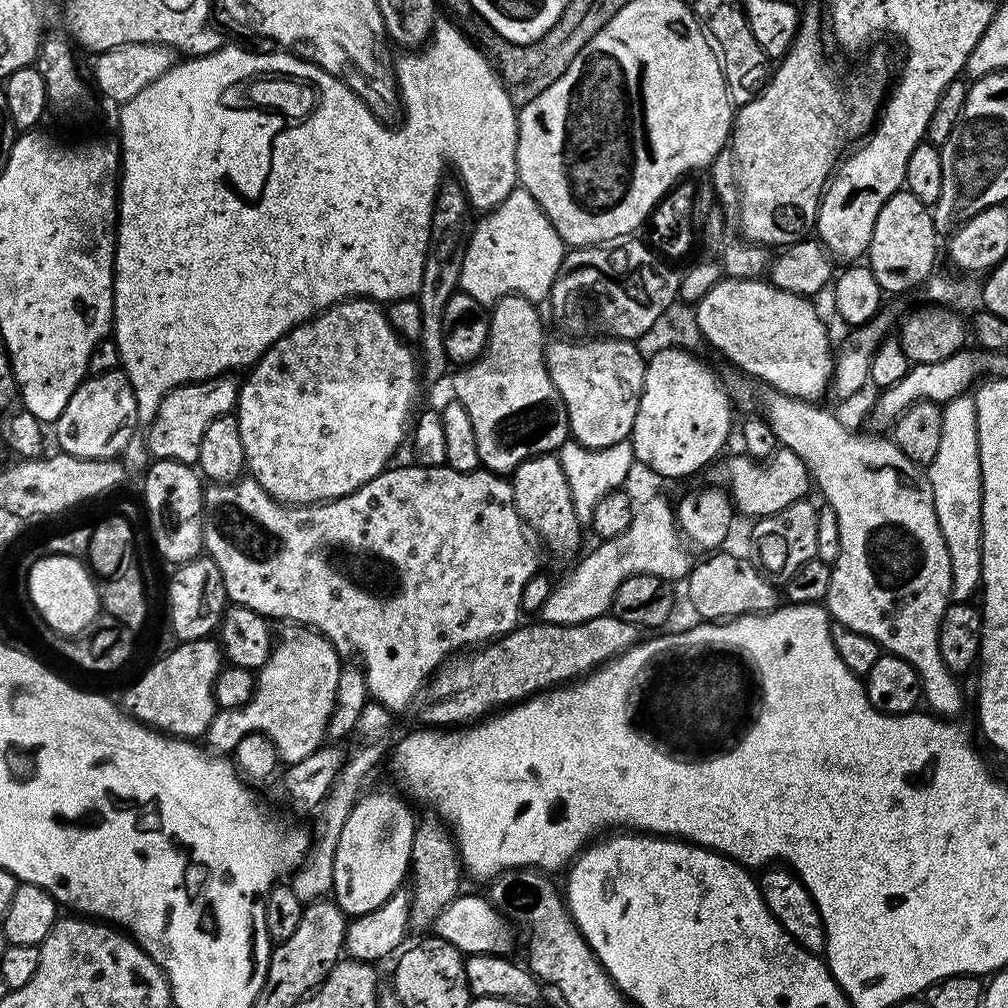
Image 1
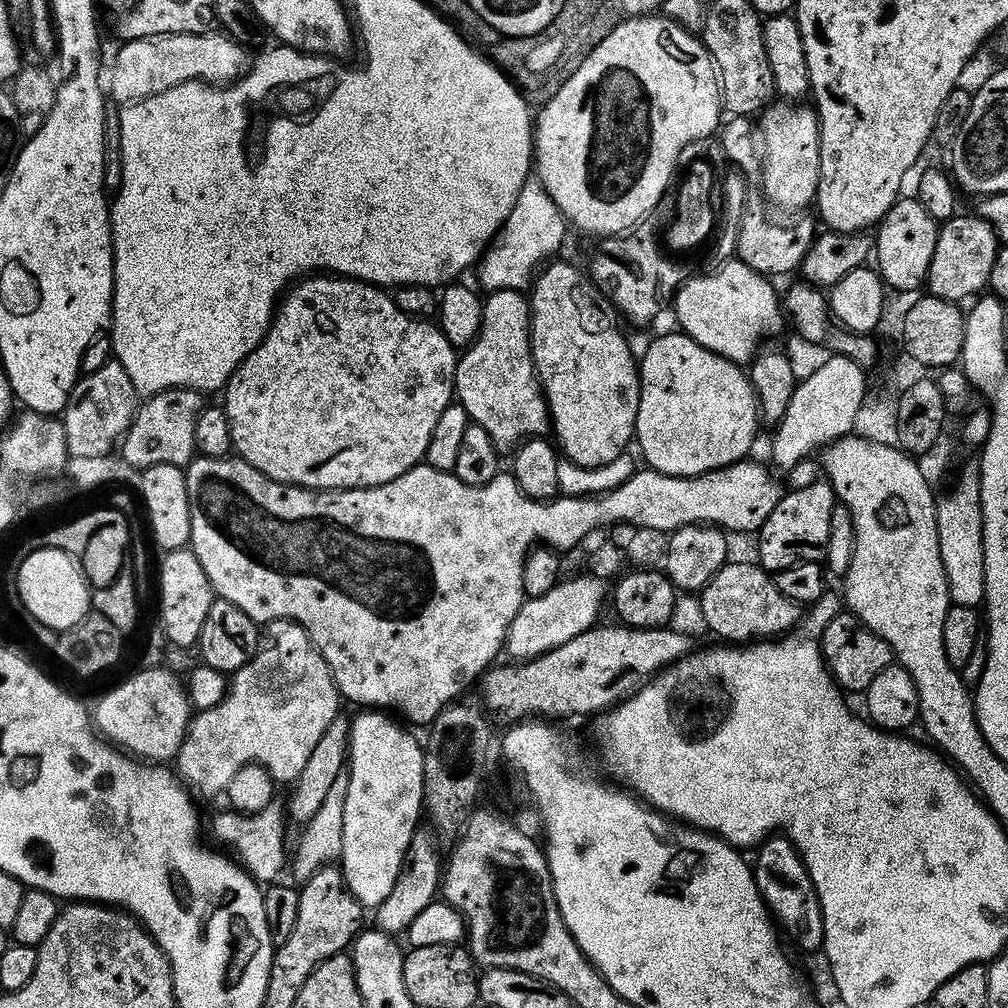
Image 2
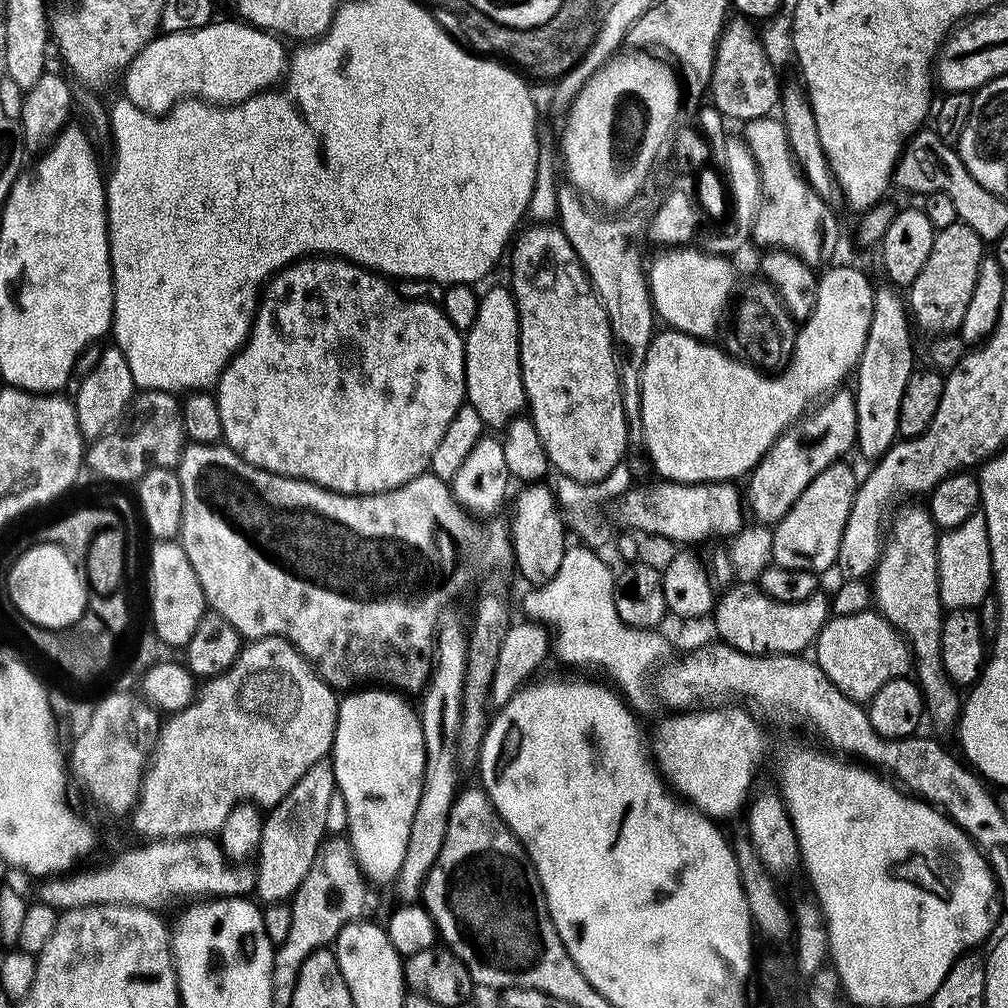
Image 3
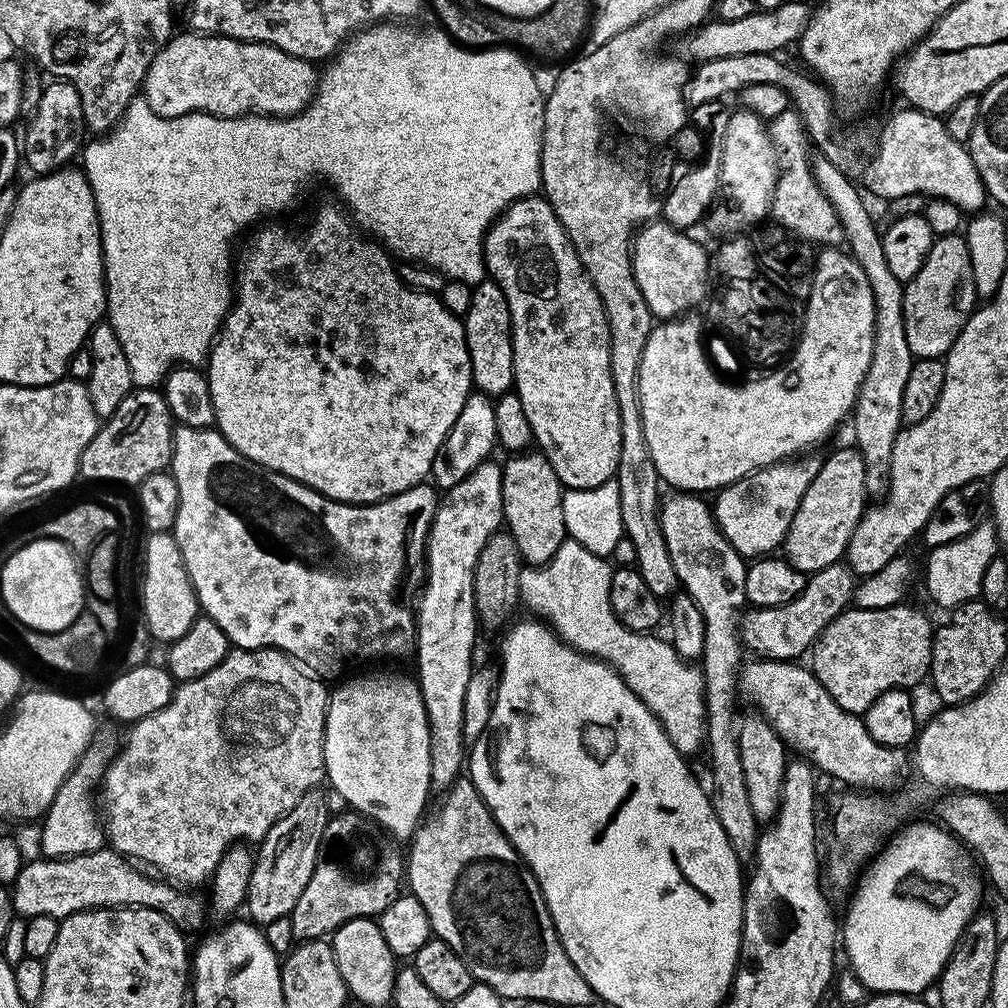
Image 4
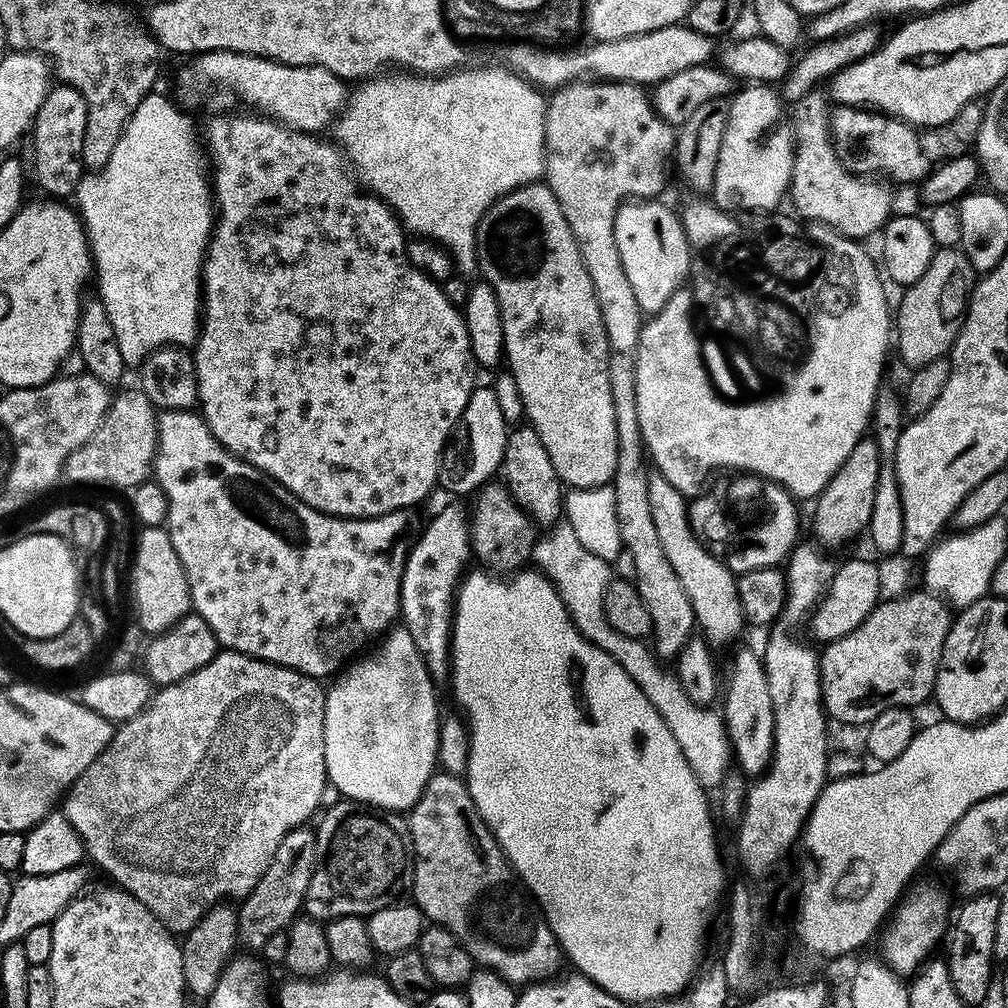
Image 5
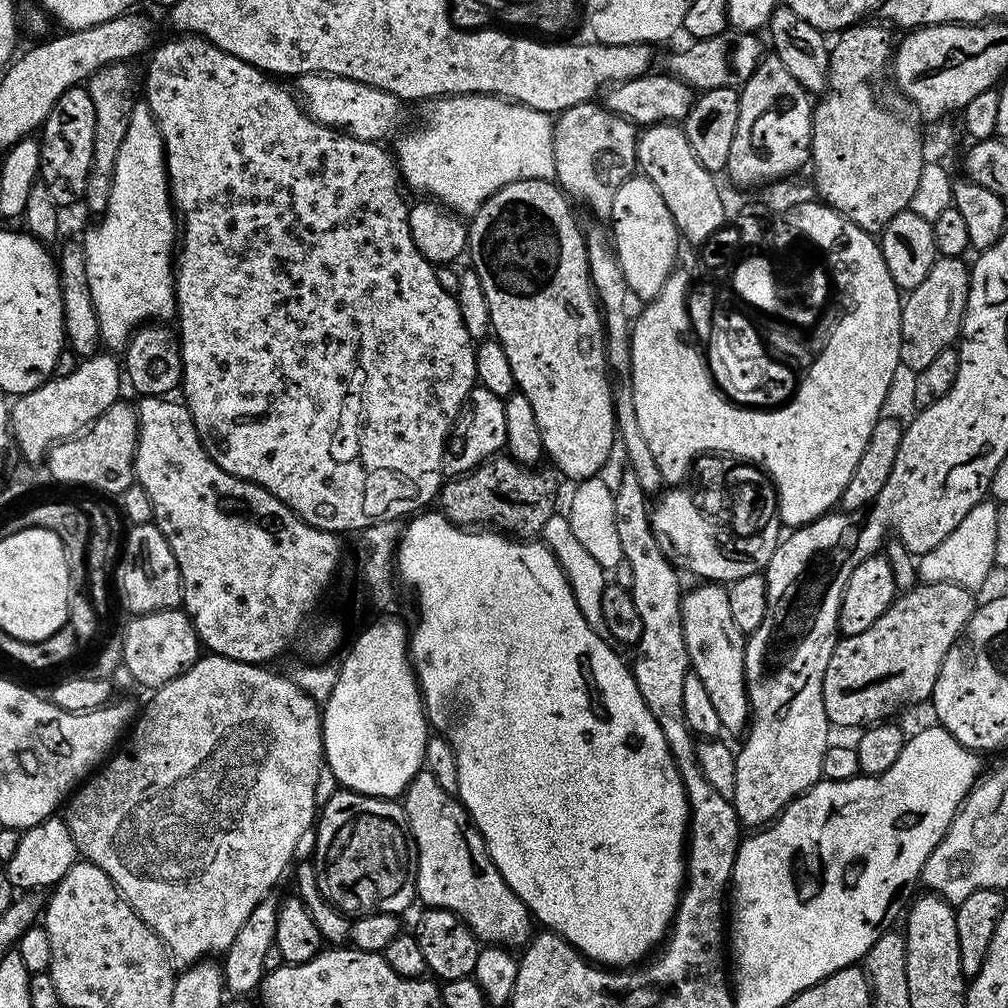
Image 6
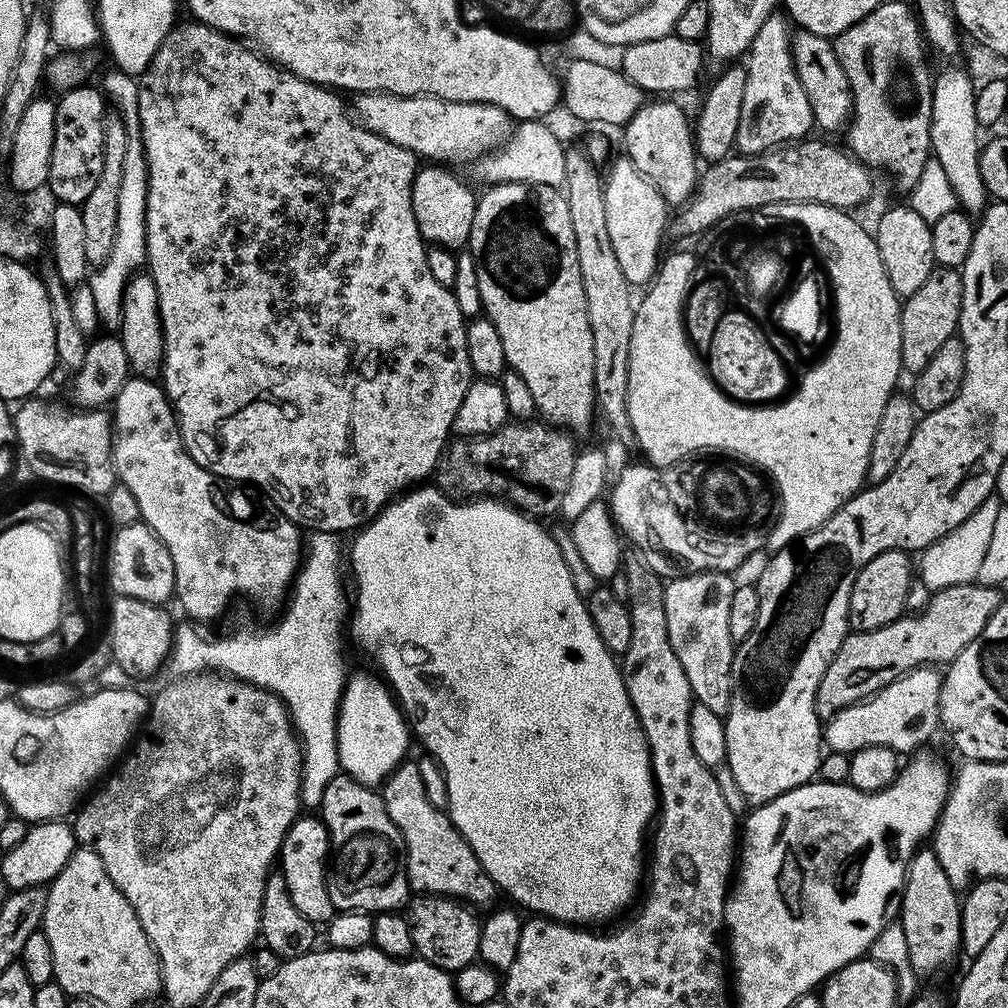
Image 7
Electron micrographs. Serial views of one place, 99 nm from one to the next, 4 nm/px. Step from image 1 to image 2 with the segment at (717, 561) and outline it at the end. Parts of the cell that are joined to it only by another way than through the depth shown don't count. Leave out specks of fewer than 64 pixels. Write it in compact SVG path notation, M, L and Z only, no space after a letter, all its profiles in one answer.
M725 562L698 593L704 624L724 642L752 642L757 638L779 638L795 629L802 616L801 605L778 590L775 579L759 563Z

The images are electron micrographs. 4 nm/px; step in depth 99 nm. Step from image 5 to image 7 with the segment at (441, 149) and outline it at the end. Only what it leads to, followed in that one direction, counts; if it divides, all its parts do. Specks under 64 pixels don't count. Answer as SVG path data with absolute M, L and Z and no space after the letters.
M539 120L517 123L512 135L507 137L508 148L501 147L479 161L478 167L484 175L485 185L545 184L551 188L560 188L566 174L565 145L560 144L559 138L546 125Z

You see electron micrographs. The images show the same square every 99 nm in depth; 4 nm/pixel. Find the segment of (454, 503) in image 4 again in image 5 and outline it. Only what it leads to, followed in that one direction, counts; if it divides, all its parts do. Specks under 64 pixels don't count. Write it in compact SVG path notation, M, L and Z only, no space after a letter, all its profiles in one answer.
M448 504L428 525L424 533L416 540L416 545L409 547L404 561L404 573L400 583L400 614L402 626L414 638L414 646L418 646L418 654L426 662L428 672L433 681L447 681L450 676L450 653L452 651L452 618L454 615L454 597L458 585L469 567L468 560L473 559L472 539L468 533L469 513L464 512L456 504Z

